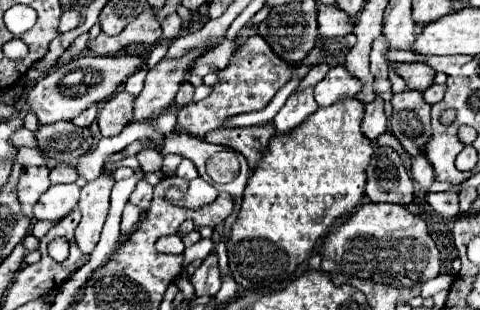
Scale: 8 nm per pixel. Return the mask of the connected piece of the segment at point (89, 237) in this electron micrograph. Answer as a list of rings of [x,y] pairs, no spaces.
[[[100,174],[96,180],[90,180],[82,188],[80,202],[78,202],[82,220],[74,232],[74,240],[84,254],[90,254],[98,244],[102,226],[110,210],[112,186],[114,186],[114,178],[110,174]]]

